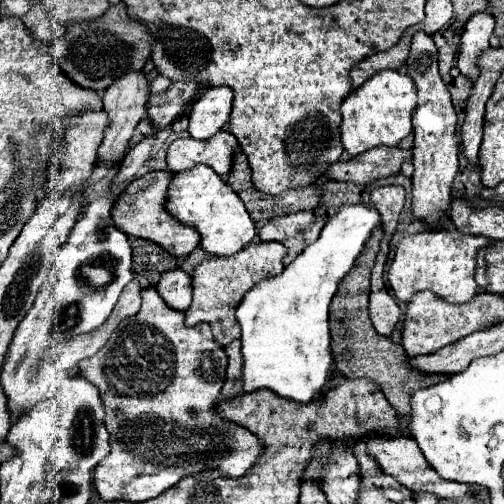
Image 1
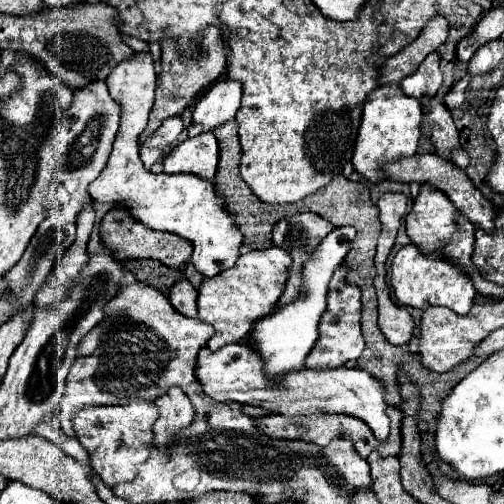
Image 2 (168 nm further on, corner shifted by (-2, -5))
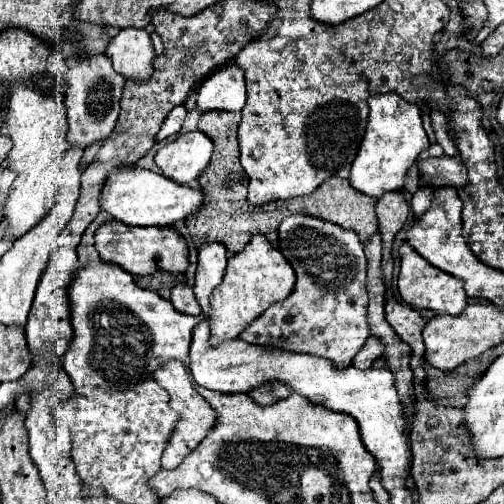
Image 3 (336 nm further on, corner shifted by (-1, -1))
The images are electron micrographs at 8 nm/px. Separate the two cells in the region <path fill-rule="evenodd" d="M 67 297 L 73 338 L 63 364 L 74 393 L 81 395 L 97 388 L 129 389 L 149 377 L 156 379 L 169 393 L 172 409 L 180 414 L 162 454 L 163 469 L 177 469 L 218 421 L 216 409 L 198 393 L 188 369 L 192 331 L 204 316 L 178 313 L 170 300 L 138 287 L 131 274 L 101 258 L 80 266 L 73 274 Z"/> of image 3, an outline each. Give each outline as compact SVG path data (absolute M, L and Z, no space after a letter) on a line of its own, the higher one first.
M99 260L80 266L67 287L73 338L63 355L63 364L74 393L88 393L93 389L129 389L148 379L167 361L174 359L183 365L190 363L190 345L193 328L204 318L184 315L174 309L170 300L162 299L155 291L145 290L134 283L134 278L115 263Z
M170 359L161 365L151 377L156 379L163 389L167 390L170 396L170 406L180 414L180 421L177 422L176 429L174 429L162 454L163 469L177 469L178 465L181 465L182 461L201 444L201 441L204 441L207 433L215 427L218 421L217 411L198 393L193 375L188 366L183 365L181 361Z

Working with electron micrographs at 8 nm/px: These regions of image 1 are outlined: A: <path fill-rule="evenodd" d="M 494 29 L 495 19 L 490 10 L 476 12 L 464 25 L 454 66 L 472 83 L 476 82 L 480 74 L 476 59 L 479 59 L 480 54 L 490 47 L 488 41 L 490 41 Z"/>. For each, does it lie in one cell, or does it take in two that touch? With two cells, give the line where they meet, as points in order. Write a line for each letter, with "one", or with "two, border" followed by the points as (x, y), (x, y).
A: one

